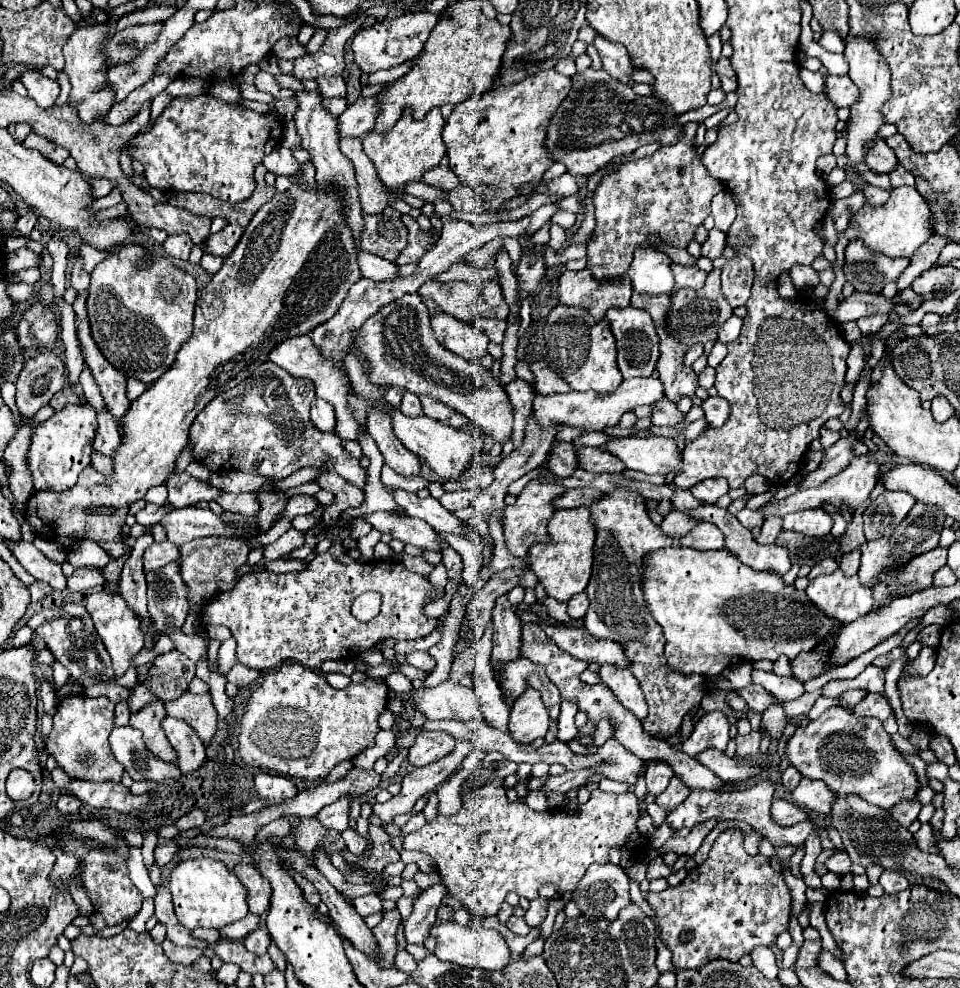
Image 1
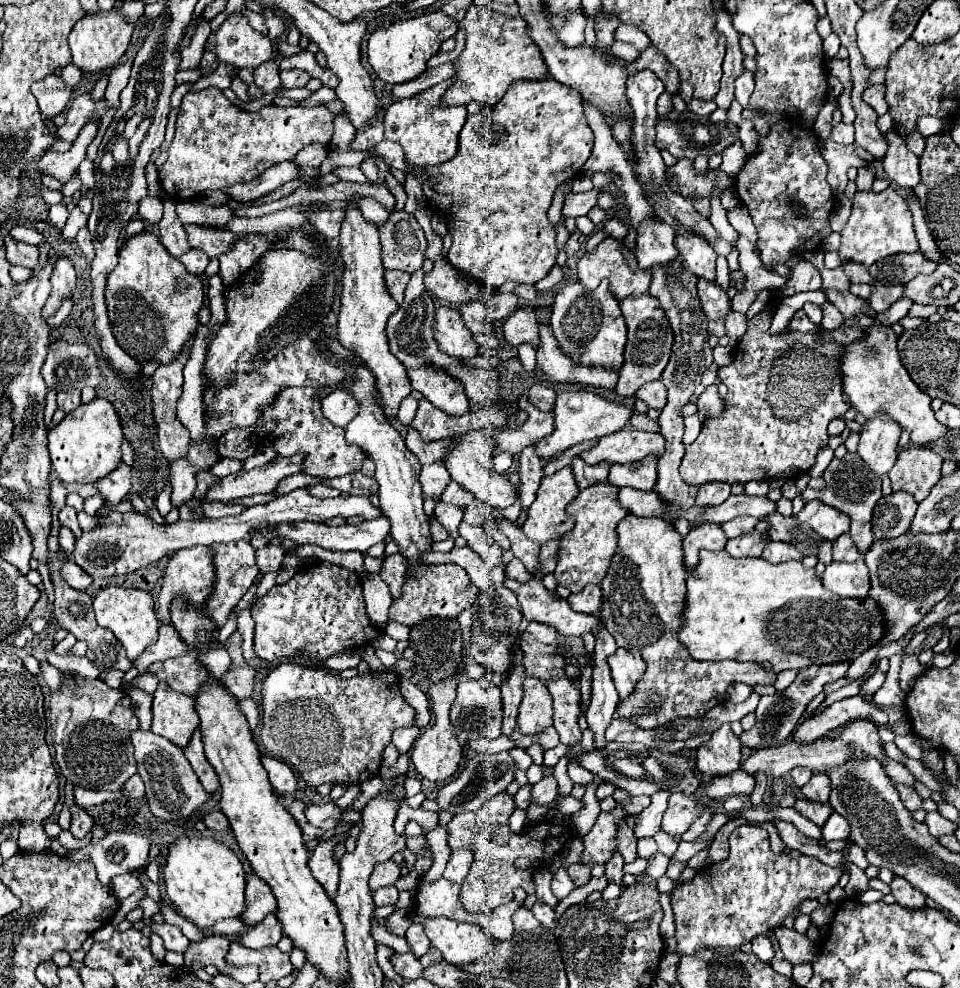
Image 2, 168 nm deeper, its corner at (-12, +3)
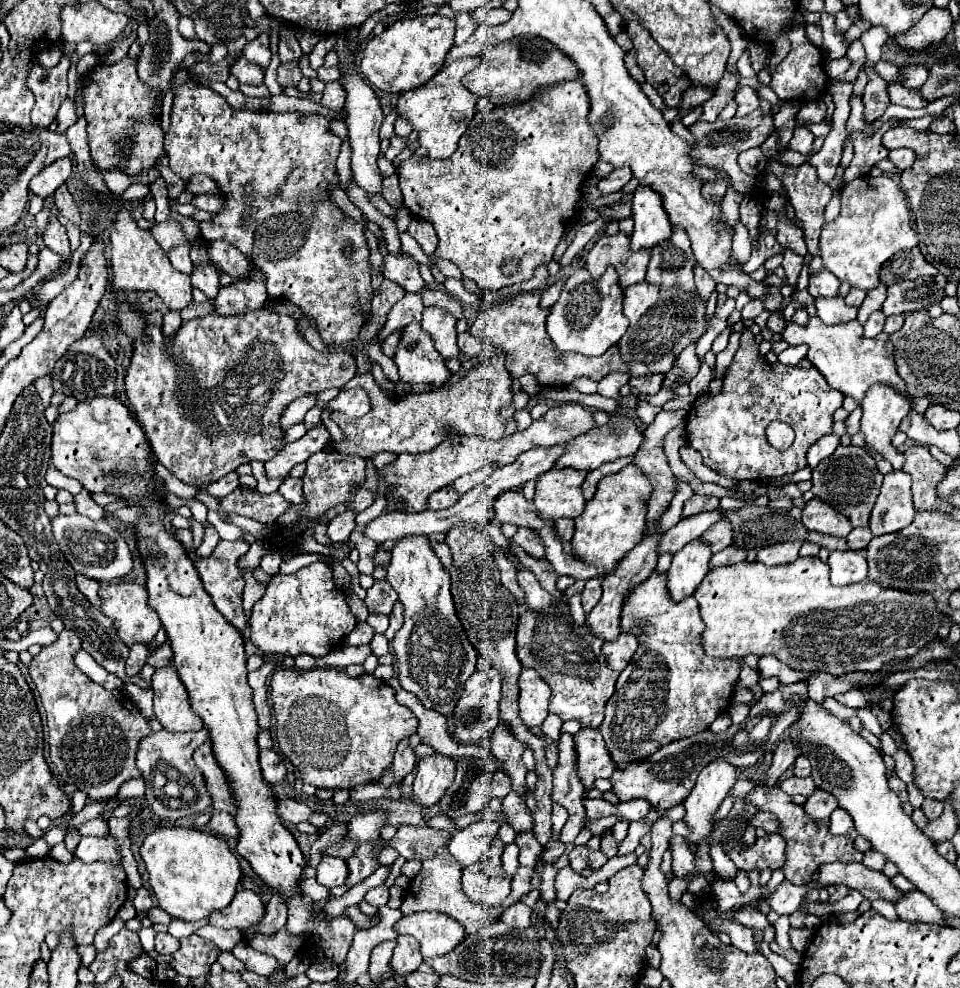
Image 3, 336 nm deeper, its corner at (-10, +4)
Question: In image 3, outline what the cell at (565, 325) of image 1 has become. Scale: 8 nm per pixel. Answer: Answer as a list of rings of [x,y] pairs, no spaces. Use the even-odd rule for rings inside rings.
[[[608,267],[600,279],[594,279],[586,269],[574,271],[574,275],[564,283],[560,299],[550,307],[546,327],[552,343],[560,351],[602,355],[616,345],[628,329],[628,319],[622,313],[622,289],[616,271]]]

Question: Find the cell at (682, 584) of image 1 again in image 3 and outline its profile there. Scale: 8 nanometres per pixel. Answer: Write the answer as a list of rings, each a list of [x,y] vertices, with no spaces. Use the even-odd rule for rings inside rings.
[[[800,557],[788,565],[760,565],[758,561],[742,561],[736,565],[722,565],[710,569],[704,581],[696,589],[696,601],[700,603],[700,615],[704,621],[702,649],[708,657],[746,657],[750,653],[774,655],[790,669],[810,673],[832,673],[844,675],[850,671],[872,669],[878,671],[890,659],[912,657],[926,643],[938,637],[940,617],[934,599],[930,595],[910,595],[894,589],[882,589],[878,583],[868,579],[848,585],[834,587],[828,579],[828,565],[818,557]]]

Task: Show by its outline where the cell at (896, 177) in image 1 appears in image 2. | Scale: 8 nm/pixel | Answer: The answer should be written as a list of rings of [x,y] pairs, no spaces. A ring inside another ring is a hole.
[[[896,132],[888,136],[888,152],[882,164],[886,176],[900,188],[914,188],[920,180],[918,156],[906,148],[904,140]]]

